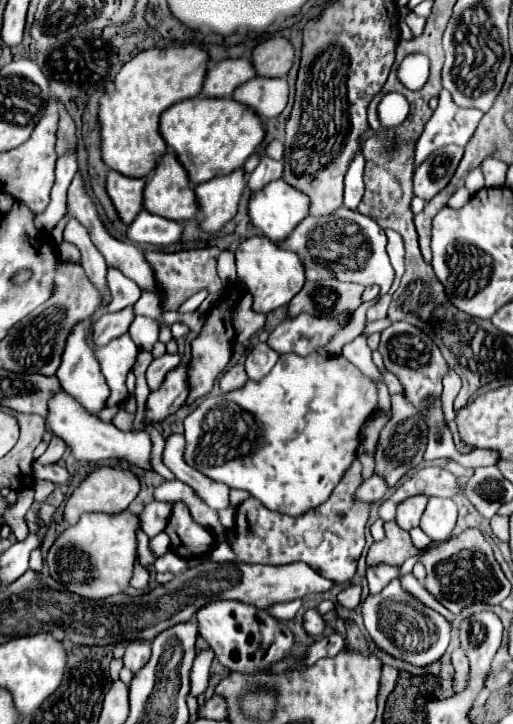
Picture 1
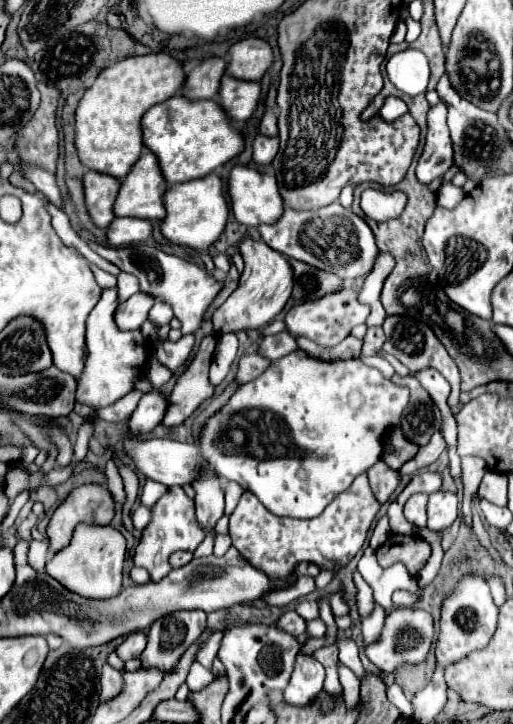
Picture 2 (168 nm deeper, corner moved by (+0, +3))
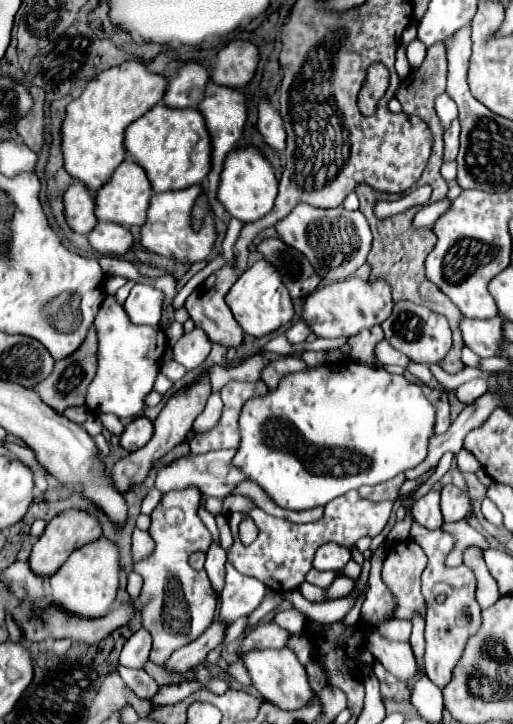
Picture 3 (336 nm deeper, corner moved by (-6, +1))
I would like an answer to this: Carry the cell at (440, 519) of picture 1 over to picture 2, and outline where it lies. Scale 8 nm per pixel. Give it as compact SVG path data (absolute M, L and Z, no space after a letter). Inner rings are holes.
M437 491L429 495L427 527L433 531L447 531L459 517L459 499L453 493Z

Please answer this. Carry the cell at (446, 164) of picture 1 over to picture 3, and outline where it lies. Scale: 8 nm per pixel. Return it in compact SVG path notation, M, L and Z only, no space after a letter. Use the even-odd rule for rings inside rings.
M455 119L451 123L451 127L445 131L443 139L445 139L445 159L455 159L457 151L459 151L459 119Z

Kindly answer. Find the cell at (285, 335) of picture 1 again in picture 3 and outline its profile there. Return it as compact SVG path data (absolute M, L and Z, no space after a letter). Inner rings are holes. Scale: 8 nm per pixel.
M347 277L343 281L335 281L331 285L313 291L305 301L303 319L309 323L311 331L317 337L337 339L357 335L361 329L383 323L391 315L391 309L393 309L391 287L385 279L363 281L359 277Z

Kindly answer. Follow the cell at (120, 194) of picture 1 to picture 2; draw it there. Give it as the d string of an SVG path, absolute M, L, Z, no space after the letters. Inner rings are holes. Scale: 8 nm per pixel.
M87 171L83 177L83 183L85 183L87 207L95 225L109 227L111 221L115 219L113 203L121 189L121 181L99 171Z

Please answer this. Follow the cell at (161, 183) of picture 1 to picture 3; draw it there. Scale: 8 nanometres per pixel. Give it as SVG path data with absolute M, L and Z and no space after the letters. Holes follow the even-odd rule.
M127 159L123 161L115 173L109 177L109 181L99 187L95 191L95 217L99 221L109 221L109 223L119 223L123 227L139 227L143 225L143 217L151 199L151 185L145 179L147 175L143 173L143 169L139 169L139 165L135 165L135 161Z

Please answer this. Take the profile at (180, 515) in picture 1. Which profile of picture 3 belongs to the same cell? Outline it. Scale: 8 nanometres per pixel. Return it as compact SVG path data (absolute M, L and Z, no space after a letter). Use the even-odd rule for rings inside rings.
M187 487L183 491L169 491L163 495L155 511L151 513L149 533L155 541L155 551L147 559L139 561L133 571L143 577L143 589L137 597L141 625L153 637L151 661L165 663L169 655L191 643L195 637L211 625L217 609L217 597L211 591L205 571L195 571L189 565L189 555L197 551L206 551L211 545L211 533L197 515L199 489Z

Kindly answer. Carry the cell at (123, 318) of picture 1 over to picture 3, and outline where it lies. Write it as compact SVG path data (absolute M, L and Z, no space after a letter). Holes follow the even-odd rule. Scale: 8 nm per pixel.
M133 285L129 297L125 299L125 309L131 321L139 325L159 325L163 313L163 291L151 285Z

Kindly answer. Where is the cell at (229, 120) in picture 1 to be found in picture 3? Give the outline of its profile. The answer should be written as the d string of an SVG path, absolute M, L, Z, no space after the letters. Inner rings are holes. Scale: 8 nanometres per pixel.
M157 103L147 115L139 117L127 127L125 151L137 165L145 169L155 193L197 185L211 169L209 133L197 109L171 109L163 103Z

